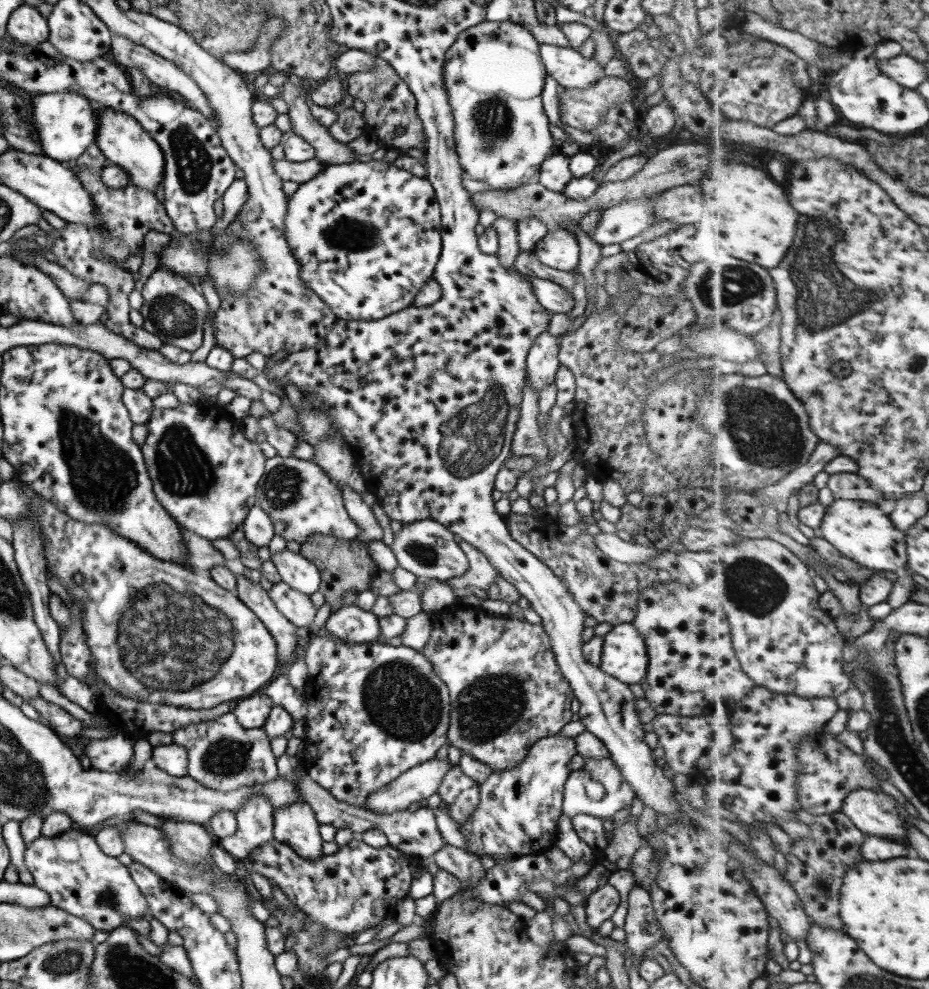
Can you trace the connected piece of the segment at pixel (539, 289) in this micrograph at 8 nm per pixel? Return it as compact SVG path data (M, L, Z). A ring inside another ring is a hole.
M531 278L533 289L540 304L552 313L569 313L574 308L574 299L571 292L567 291L558 283L542 280L541 278Z

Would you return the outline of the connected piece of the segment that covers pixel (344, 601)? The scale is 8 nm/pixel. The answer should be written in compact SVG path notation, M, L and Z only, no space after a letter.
M314 534L301 544L300 553L318 567L321 574L319 592L324 594L332 613L344 606L356 605L358 595L370 588L372 579L380 572L368 554L368 548L356 539L345 540Z

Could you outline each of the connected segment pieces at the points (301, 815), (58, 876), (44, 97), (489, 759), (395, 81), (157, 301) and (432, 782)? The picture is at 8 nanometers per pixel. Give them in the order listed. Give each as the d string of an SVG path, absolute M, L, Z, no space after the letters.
M304 800L273 811L273 835L306 860L320 858L323 838L315 812Z
M68 829L54 836L41 835L26 846L24 860L32 873L34 885L50 895L52 905L87 920L98 931L110 933L121 926L126 927L131 920L149 917L148 903L133 881L127 864L104 854L96 844L93 833L87 835L76 829Z
M77 92L37 93L32 98L32 126L35 126L43 154L58 162L74 161L86 147L95 143L98 126L98 108L96 102L90 100L84 94Z
M459 608L456 612L452 612L452 618L450 618L448 612L442 614L442 622L438 622L438 626L430 631L430 638L423 646L421 652L432 663L435 673L440 677L442 682L446 683L449 690L451 712L449 716L447 744L456 746L462 753L470 754L476 760L488 764L490 768L494 768L494 771L500 771L518 766L526 758L528 751L534 743L562 731L563 726L566 726L573 719L574 715L570 711L570 703L575 694L570 683L564 678L562 672L560 672L552 650L550 637L546 634L541 624L533 625L525 620L515 619L509 615L498 617L486 616L486 613L482 608Z
M377 58L374 68L366 72L351 73L347 77L348 94L366 105L363 113L365 133L374 135L388 149L398 149L406 154L411 148L426 148L423 125L416 112L417 100L400 75L382 58Z
M157 267L144 280L141 314L144 318L143 329L156 335L163 344L172 344L182 350L194 352L202 344L204 318L208 308L206 299L178 273L164 267Z
M433 758L423 762L376 793L370 793L365 800L365 808L373 813L389 816L407 809L414 802L426 800L438 790L444 775L453 766L448 758Z

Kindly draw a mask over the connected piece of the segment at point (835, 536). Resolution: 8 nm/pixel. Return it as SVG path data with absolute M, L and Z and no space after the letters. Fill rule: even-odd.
M836 499L828 508L828 514L826 514L826 519L819 531L819 535L834 543L834 546L837 546L838 550L841 550L846 556L853 558L867 568L893 570L896 572L896 570L909 565L910 553L909 542L906 538L907 534L894 524L887 508L880 507L870 501Z

